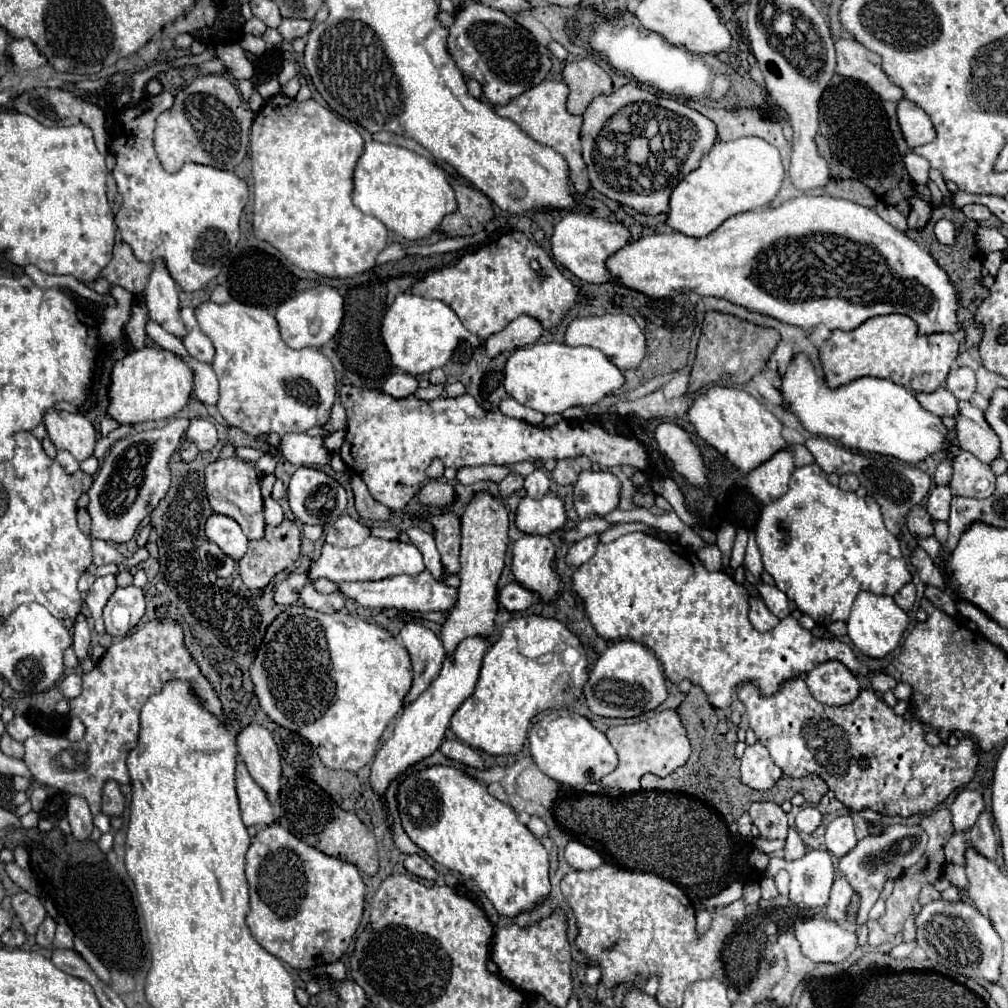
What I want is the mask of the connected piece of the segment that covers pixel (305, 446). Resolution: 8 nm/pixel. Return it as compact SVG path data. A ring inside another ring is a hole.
M285 434L281 452L295 466L325 466L331 462L331 452L325 448L325 436L311 438L307 434Z

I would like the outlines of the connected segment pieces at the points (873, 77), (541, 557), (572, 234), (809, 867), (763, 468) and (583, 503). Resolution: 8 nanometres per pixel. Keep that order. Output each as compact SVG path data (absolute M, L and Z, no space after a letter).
M847 38L835 40L835 52L837 52L835 72L839 76L865 82L883 100L899 102L903 98L903 90L895 86L881 70L881 58L877 54L869 52L859 42Z
M523 536L513 544L511 572L513 572L515 580L523 588L537 594L543 604L551 604L559 592L559 574L551 566L553 558L555 558L555 546L549 540L549 536Z
M567 212L553 230L551 252L553 258L571 274L575 274L579 280L589 284L603 284L611 280L611 274L605 268L605 258L623 248L627 242L629 242L629 230L623 224L613 224L609 220L595 218L593 214Z
M809 850L803 858L785 862L791 874L789 898L797 906L827 906L829 892L835 882L835 866L827 850Z
M783 448L775 452L767 462L763 462L761 466L753 468L747 474L749 490L757 500L761 500L763 504L769 504L773 502L773 498L779 498L781 494L785 494L793 468L795 468L793 452L789 448Z
M585 470L573 486L575 510L581 520L605 516L619 504L619 480L609 470Z

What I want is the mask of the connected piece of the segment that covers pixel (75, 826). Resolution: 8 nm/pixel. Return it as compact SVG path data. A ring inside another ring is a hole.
M69 796L67 800L67 818L71 832L77 840L87 840L93 830L93 816L89 812L87 800L83 796Z

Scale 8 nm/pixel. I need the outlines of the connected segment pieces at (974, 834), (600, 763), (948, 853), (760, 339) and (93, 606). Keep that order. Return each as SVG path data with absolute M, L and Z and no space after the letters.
M985 812L979 816L979 820L975 822L975 826L971 828L969 844L977 852L981 852L983 856L987 856L991 860L995 858L995 854L997 854L997 838L995 838L995 832L993 832L991 818Z
M555 710L533 724L529 732L529 750L543 774L561 784L599 782L617 768L617 752L603 732L599 732L585 716L571 710Z
M959 832L959 834L953 834L949 838L949 842L945 844L945 860L951 862L951 864L965 864L965 848L967 848L967 842L965 842L965 834Z
M707 312L705 322L703 322L703 336L699 338L695 364L691 370L689 394L707 384L719 382L725 376L725 370L741 370L741 382L751 380L753 374L761 372L765 368L765 362L773 354L779 340L781 340L781 336L775 328L757 326L757 324L741 320L733 314Z
M103 576L103 578L97 578L91 586L91 590L87 592L87 608L91 610L91 616L95 620L95 630L97 634L105 634L105 626L103 626L103 618L101 618L101 610L103 606L107 604L107 600L111 598L111 594L117 590L117 582L115 582L115 576Z

